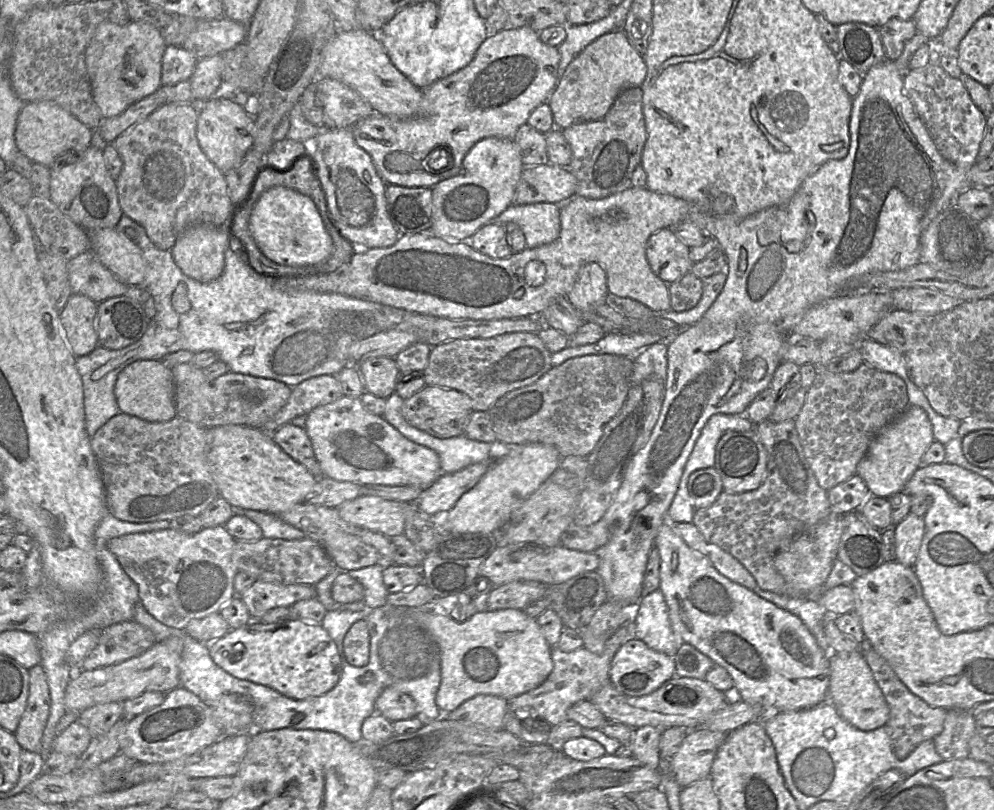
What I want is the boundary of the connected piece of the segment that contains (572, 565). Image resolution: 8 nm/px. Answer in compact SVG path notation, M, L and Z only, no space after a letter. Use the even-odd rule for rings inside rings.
M532 543L497 546L480 565L478 574L485 576L495 586L513 581L538 581L546 585L562 584L570 578L587 571L597 570L600 557L597 552L583 552L562 545L549 547Z

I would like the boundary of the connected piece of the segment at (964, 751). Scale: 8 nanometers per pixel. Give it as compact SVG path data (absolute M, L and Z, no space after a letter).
M947 710L942 732L933 738L943 760L968 758L969 741L976 733L976 718L969 710Z

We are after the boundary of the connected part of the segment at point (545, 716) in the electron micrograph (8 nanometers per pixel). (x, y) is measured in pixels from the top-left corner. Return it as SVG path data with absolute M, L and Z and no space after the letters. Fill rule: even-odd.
M628 621L618 628L605 642L601 654L595 654L585 647L565 652L554 646L551 648L553 670L537 688L514 697L509 701L509 713L515 715L525 726L547 723L550 727L567 719L567 711L575 703L590 700L602 687L611 683L609 669L618 649L634 638L634 622Z

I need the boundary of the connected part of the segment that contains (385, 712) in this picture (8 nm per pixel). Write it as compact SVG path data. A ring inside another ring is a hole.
M394 687L385 688L375 702L376 712L391 722L411 719L417 716L414 699Z

